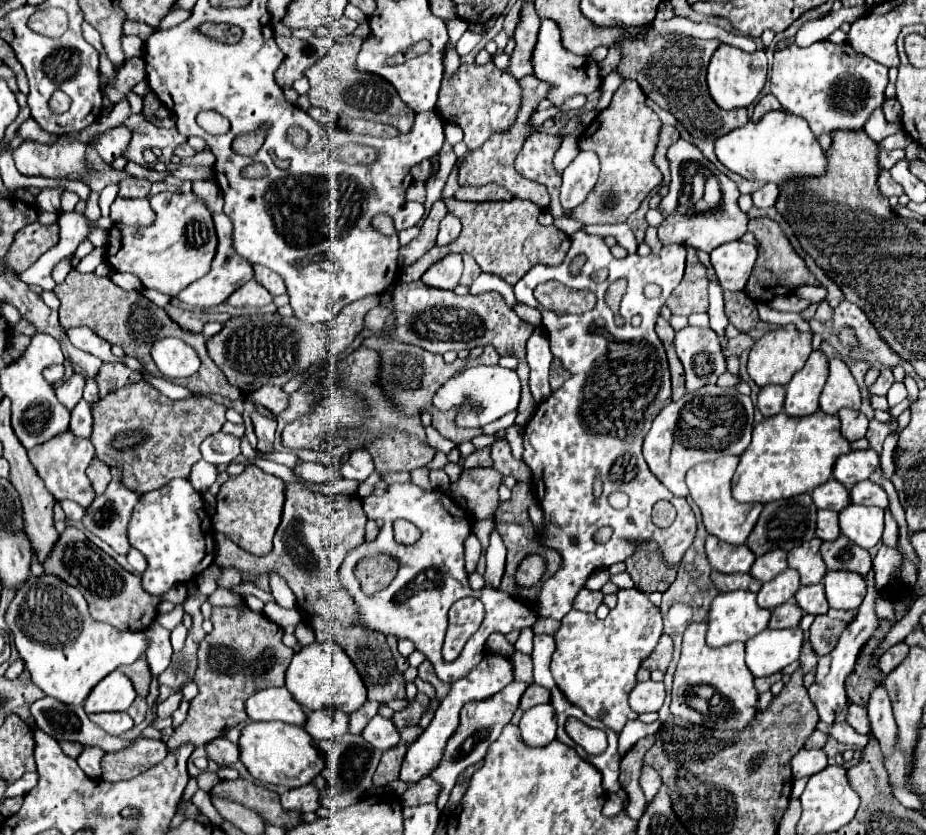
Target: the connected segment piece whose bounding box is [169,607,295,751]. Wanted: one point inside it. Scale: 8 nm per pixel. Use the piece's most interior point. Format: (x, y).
(244, 653)

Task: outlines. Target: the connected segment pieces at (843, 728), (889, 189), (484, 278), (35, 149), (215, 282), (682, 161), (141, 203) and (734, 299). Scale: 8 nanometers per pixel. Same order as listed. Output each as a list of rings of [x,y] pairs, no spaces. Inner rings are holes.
[[[819,720],[816,729],[823,731],[825,734],[830,734],[841,743],[857,747],[866,746],[871,738],[870,733],[868,735],[858,734],[846,721],[835,722],[830,726]]]
[[[883,169],[881,171],[881,179],[879,179],[879,189],[881,189],[881,193],[885,195],[885,197],[891,197],[891,195],[903,195],[903,187],[901,185],[897,185],[891,177],[889,177],[889,173]]]
[[[481,273],[473,283],[471,283],[471,293],[483,293],[483,291],[499,291],[501,295],[505,295],[505,301],[507,305],[513,309],[517,305],[517,299],[515,299],[515,293],[513,293],[513,287],[505,281],[501,281],[501,277],[497,275],[491,275],[491,273]]]
[[[59,137],[53,145],[39,145],[25,141],[15,153],[15,167],[23,175],[39,175],[51,179],[63,179],[73,175],[75,179],[87,171],[85,165],[85,147],[81,143],[69,143],[65,137]]]
[[[225,213],[213,215],[213,223],[215,223],[217,239],[219,239],[219,243],[217,243],[217,253],[215,253],[215,259],[213,259],[213,267],[211,267],[211,271],[209,271],[205,277],[197,279],[193,285],[189,285],[187,289],[183,289],[183,291],[177,295],[179,301],[183,301],[183,303],[187,303],[187,305],[191,305],[191,307],[199,307],[199,309],[209,309],[209,307],[215,307],[215,305],[227,301],[227,297],[229,297],[233,291],[237,291],[241,285],[245,285],[247,281],[253,279],[251,263],[245,261],[243,257],[239,257],[239,255],[233,251],[233,247],[231,247],[229,237],[231,237],[233,225],[231,225],[229,217],[227,217]]]
[[[679,139],[677,143],[673,143],[669,147],[669,151],[667,151],[667,157],[671,161],[671,191],[669,191],[667,197],[661,199],[661,203],[657,207],[665,215],[663,217],[663,223],[657,227],[657,235],[659,235],[659,241],[663,245],[691,245],[695,249],[701,249],[701,251],[711,253],[715,247],[738,240],[747,233],[749,217],[737,205],[737,199],[739,199],[741,193],[739,193],[737,185],[727,175],[723,175],[709,159],[703,157],[703,153],[695,145],[691,145],[685,139]],[[697,169],[705,169],[707,175],[711,173],[711,175],[715,175],[719,179],[723,199],[721,199],[721,205],[717,209],[711,209],[711,211],[695,211],[693,205],[691,205],[693,177],[695,177]]]
[[[118,196],[110,207],[110,217],[113,222],[129,227],[147,227],[155,223],[149,199],[121,199]]]
[[[725,291],[725,313],[729,317],[729,323],[735,325],[743,333],[749,333],[759,321],[755,303],[749,301],[749,297],[745,297],[745,293]]]

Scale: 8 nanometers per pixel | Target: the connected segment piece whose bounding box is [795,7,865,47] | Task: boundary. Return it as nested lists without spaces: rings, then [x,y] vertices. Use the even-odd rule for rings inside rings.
[[[841,7],[839,11],[829,11],[823,17],[803,23],[795,35],[795,43],[799,47],[809,47],[815,41],[827,39],[833,31],[837,31],[841,27],[841,23],[845,23],[845,21],[853,23],[853,21],[857,21],[857,17],[863,17],[863,15],[865,15],[865,7]]]

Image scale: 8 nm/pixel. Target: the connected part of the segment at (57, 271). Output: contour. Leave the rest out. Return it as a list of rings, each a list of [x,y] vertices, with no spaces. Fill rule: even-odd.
[[[65,257],[63,261],[59,261],[55,267],[53,267],[53,279],[56,284],[63,283],[63,279],[66,279],[67,273],[71,271],[71,257]]]

